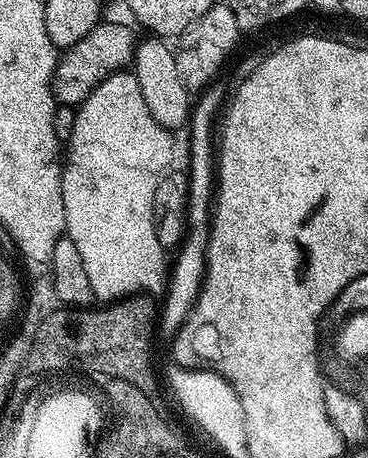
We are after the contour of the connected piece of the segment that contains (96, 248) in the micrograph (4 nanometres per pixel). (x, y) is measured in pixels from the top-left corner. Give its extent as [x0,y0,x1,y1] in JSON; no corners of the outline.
[61,70,173,301]

